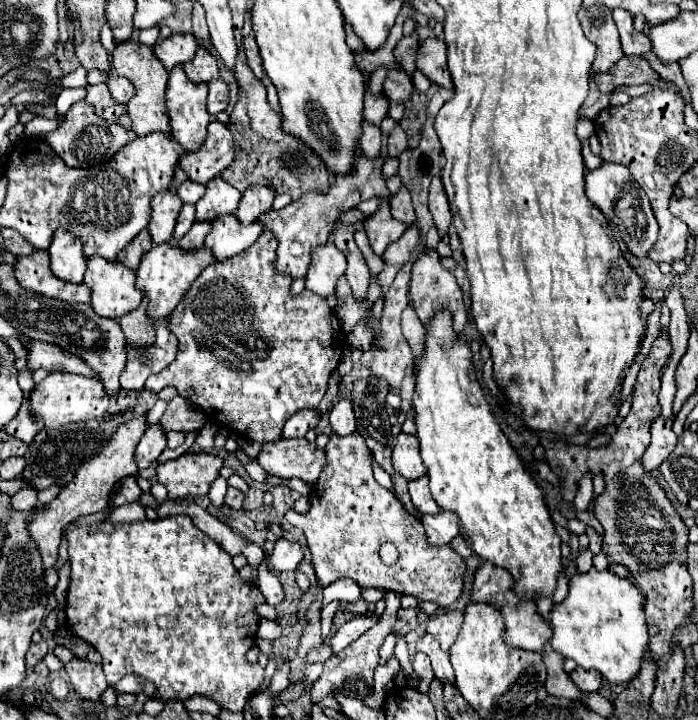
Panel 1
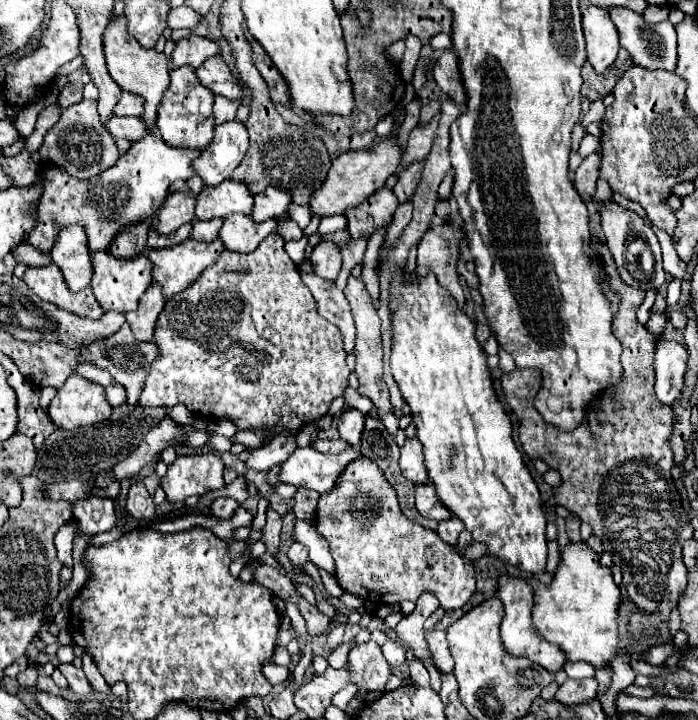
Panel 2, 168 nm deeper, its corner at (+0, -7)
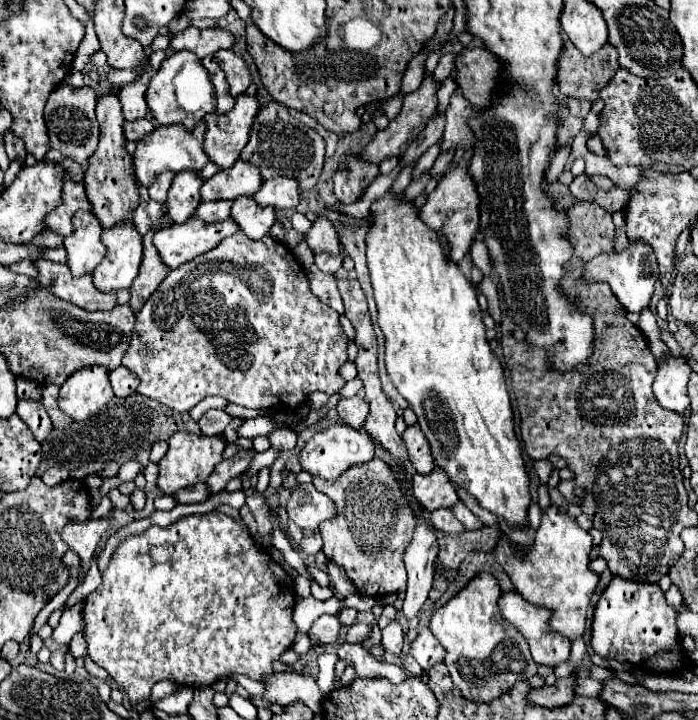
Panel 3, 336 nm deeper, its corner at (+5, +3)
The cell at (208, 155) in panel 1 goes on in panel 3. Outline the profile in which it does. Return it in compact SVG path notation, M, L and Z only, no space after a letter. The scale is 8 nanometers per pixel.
M240 94L230 112L206 114L204 120L208 124L208 132L204 150L214 164L220 168L230 168L240 158L242 148L250 140L250 130L258 110L260 100L256 94Z

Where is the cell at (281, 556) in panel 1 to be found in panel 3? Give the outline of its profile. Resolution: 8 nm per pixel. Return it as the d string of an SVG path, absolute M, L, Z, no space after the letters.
M316 532L314 536L306 536L306 538L302 540L300 548L302 548L306 554L310 554L310 556L318 554L318 552L322 550L322 538L320 538L320 534Z

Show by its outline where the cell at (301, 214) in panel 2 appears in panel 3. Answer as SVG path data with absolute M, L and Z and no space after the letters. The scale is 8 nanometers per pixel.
M296 212L290 222L292 222L292 228L294 228L298 234L306 234L306 232L310 230L310 226L312 226L312 222L310 222L304 214L300 214L300 212Z

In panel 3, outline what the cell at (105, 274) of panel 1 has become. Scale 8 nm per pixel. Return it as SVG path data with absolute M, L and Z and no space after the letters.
M118 222L116 226L104 230L102 242L108 252L94 270L94 286L104 292L130 288L142 262L142 236L138 234L134 222Z

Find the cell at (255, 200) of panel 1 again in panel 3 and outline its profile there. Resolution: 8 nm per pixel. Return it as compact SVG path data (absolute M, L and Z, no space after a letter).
M276 176L262 184L262 188L254 194L254 200L260 206L272 206L278 210L290 210L298 206L298 180L288 176Z

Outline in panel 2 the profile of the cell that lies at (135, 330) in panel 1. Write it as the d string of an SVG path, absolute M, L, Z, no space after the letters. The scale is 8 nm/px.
M151 284L149 290L145 292L145 296L141 296L141 304L135 312L125 314L129 328L133 330L133 336L141 342L153 342L153 332L155 332L155 324L157 318L161 314L165 306L165 298L161 296L161 290L157 288L157 284Z

